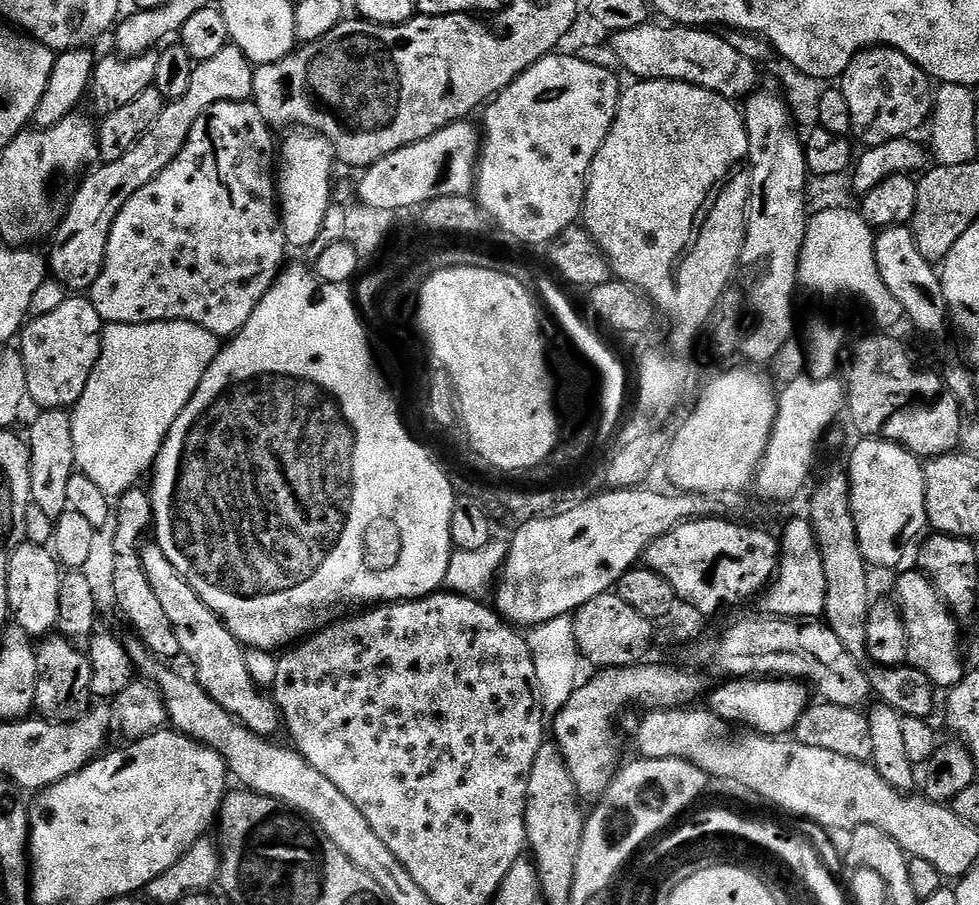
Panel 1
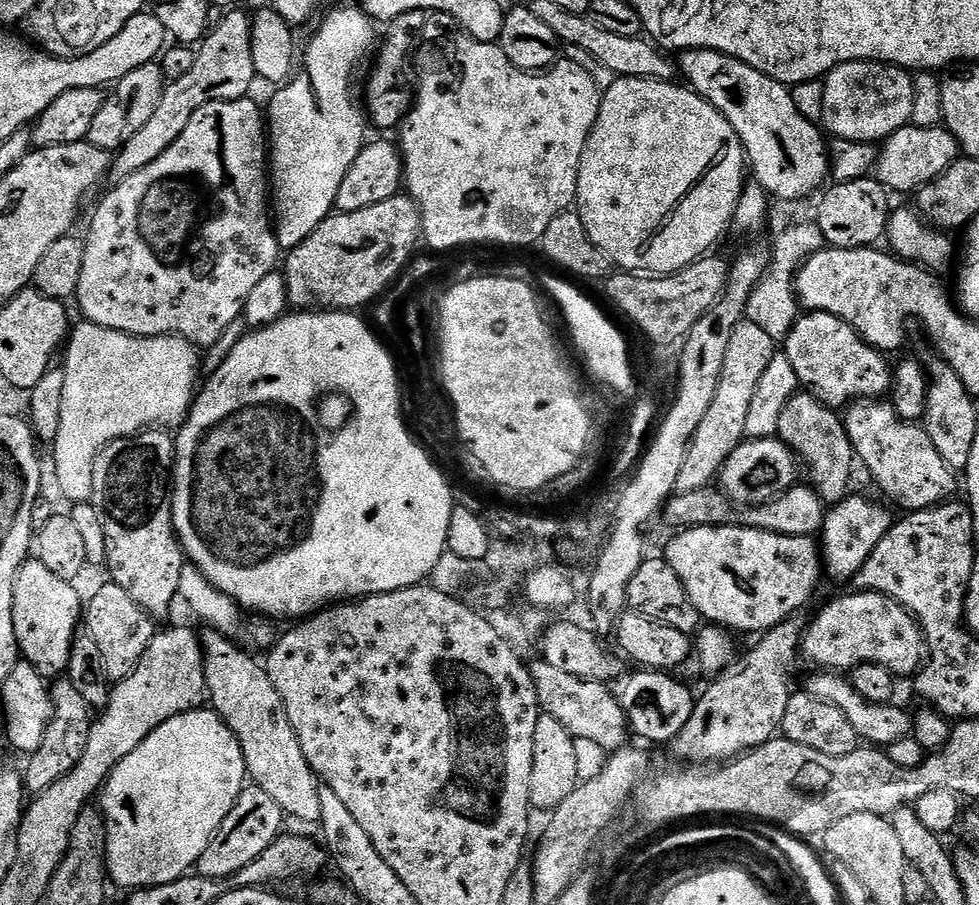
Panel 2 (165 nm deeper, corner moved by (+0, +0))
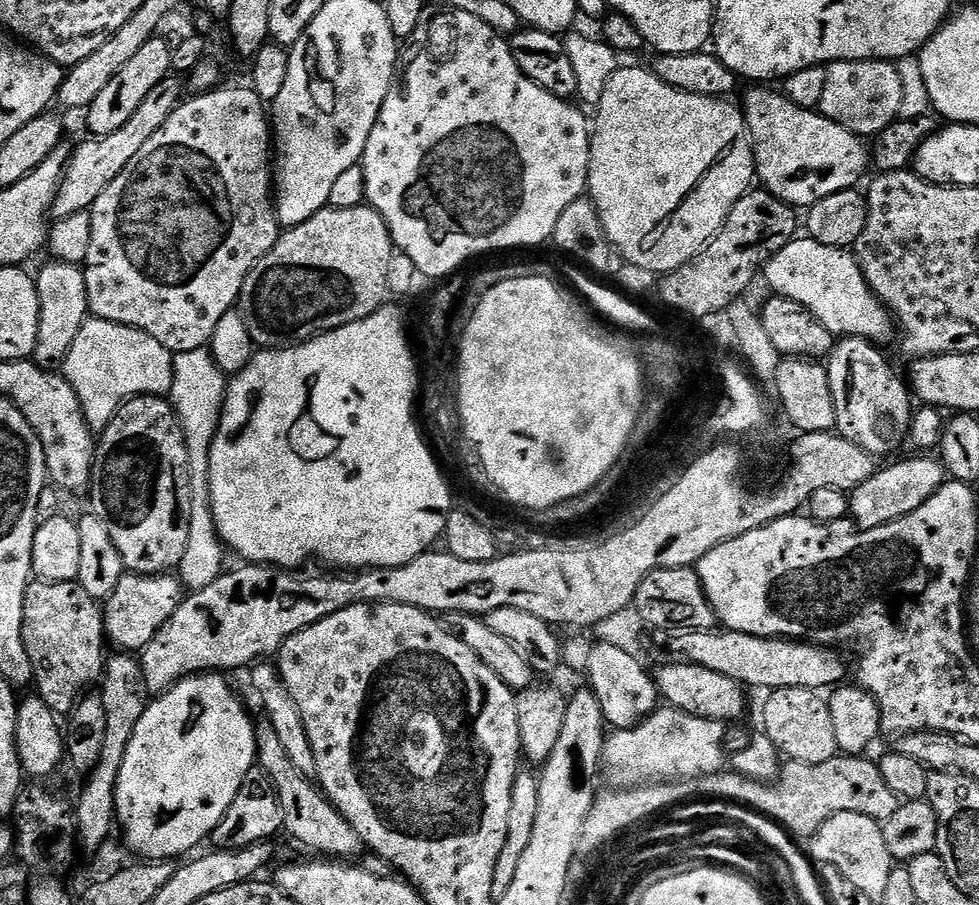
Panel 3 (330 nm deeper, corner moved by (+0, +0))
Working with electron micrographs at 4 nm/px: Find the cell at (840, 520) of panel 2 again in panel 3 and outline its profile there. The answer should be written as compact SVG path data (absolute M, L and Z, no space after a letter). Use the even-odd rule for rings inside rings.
M916 454L913 460L900 460L889 468L877 467L876 473L862 482L850 493L848 510L850 519L859 528L874 530L886 526L903 516L909 516L918 506L927 502L946 482L946 473L939 459L928 454Z

